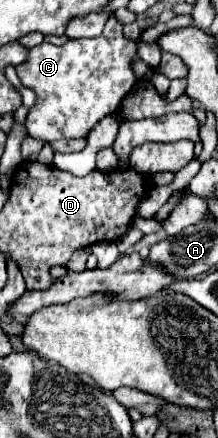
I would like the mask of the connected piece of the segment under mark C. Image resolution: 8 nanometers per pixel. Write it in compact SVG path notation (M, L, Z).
M111 16L101 36L69 40L63 46L53 46L43 42L29 50L27 60L17 66L17 76L25 88L37 94L37 100L25 120L31 138L43 142L61 140L61 138L87 138L87 134L93 130L97 122L101 122L111 114L119 114L123 98L131 94L133 88L141 82L133 70L133 60L137 58L137 44L133 40L127 40L121 28L123 24L115 16Z

